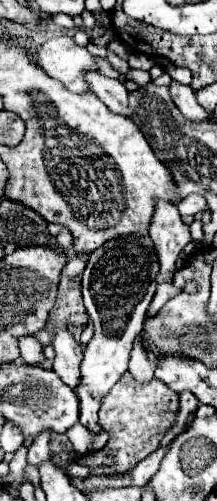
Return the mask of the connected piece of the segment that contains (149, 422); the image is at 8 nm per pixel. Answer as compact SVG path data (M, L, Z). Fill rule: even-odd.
M125 373L101 403L99 423L109 433L107 445L85 459L75 457L75 463L87 465L91 469L91 475L115 475L133 469L139 461L143 461L149 453L157 449L163 435L175 423L177 407L179 407L179 395L159 379L141 385L131 377L131 373Z

